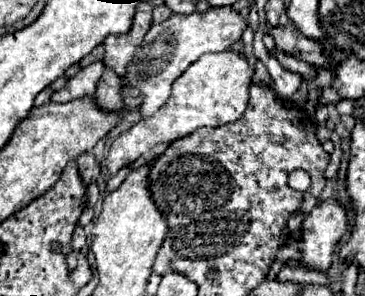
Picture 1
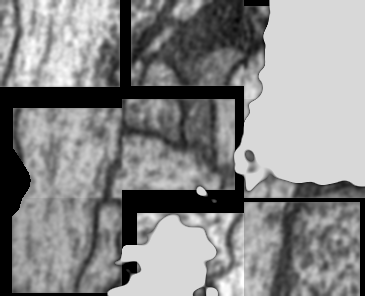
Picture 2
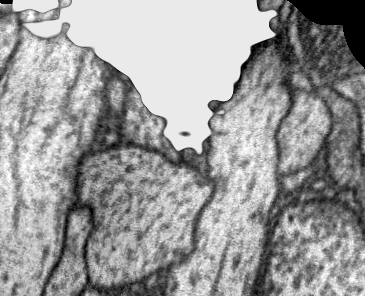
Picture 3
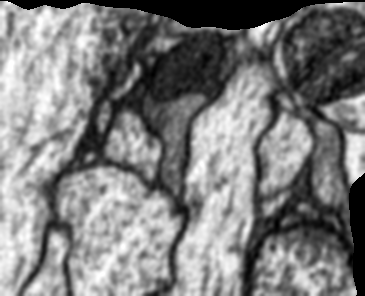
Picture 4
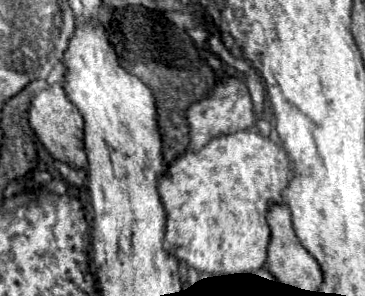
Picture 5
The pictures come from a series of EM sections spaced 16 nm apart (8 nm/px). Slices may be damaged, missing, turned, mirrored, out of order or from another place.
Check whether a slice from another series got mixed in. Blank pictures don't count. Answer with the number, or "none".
1

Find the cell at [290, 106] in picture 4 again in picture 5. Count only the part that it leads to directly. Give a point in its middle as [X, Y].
[58, 74]

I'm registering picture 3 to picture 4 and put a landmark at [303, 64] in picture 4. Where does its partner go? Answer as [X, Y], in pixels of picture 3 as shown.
[319, 39]

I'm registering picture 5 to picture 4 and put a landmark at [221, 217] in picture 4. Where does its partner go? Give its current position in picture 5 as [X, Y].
[122, 183]

